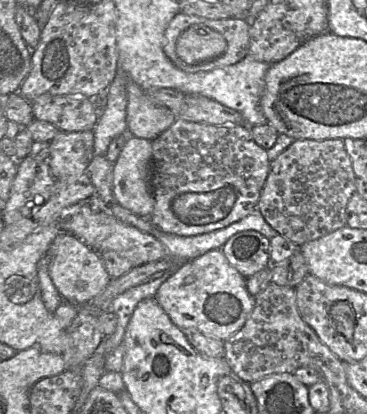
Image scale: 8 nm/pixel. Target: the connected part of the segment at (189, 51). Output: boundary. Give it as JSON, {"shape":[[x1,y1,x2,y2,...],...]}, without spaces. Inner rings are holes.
{"shape":[[192,25,179,37,176,52,188,65,209,63,225,53,227,42,216,30,204,25]]}

